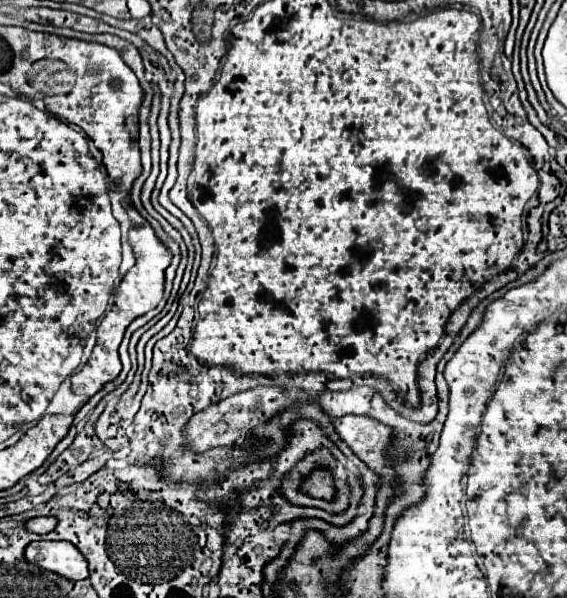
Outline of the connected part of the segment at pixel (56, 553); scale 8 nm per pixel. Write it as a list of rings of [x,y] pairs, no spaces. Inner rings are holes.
[[[31,542],[25,550],[25,558],[69,580],[87,578],[87,562],[71,542]]]

